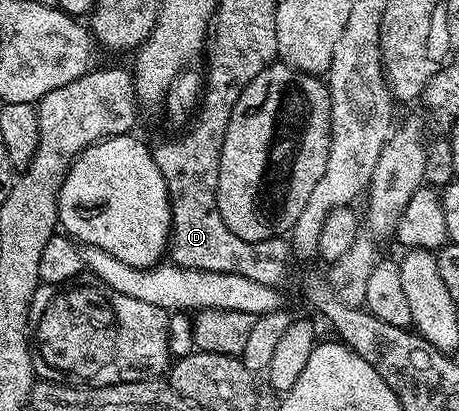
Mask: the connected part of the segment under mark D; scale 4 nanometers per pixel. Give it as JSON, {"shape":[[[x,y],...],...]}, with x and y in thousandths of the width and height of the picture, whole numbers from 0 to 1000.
{"shape":[[[466,377],[466,426],[414,426],[414,416],[405,416],[405,426],[379,426],[379,436],[353,426],[368,460],[373,637],[401,652],[532,667],[573,686],[614,672],[636,620],[625,584],[608,577],[566,589],[532,586],[505,567],[479,528],[475,455],[458,455],[458,445],[477,445],[477,387],[479,377]]]}

